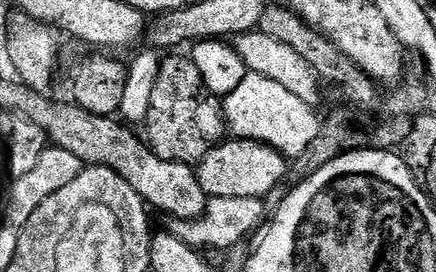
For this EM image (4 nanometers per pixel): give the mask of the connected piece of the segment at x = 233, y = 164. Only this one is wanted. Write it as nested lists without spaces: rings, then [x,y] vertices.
[[[247,140],[221,141],[195,167],[198,180],[202,184],[208,198],[222,196],[250,196],[261,200],[267,199],[267,194],[279,182],[285,181],[290,165],[289,159],[280,154],[272,146],[263,146],[260,142]]]

